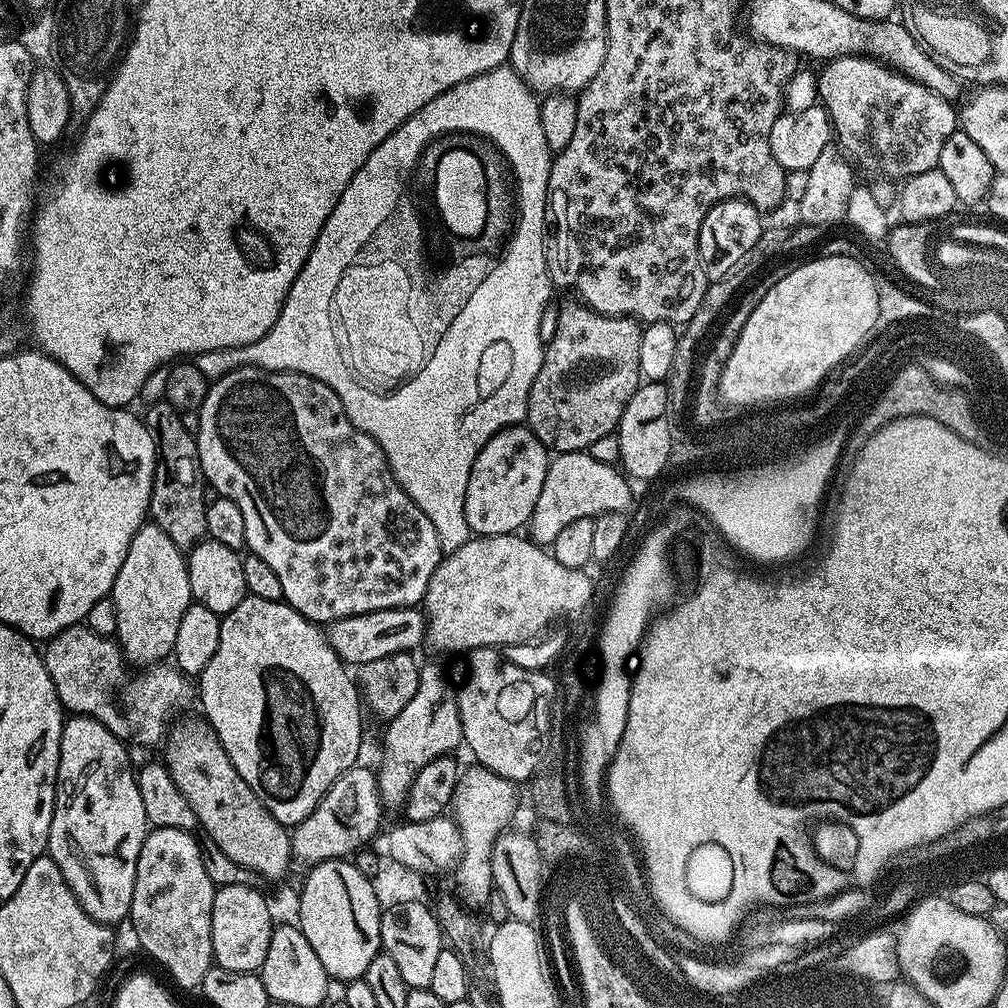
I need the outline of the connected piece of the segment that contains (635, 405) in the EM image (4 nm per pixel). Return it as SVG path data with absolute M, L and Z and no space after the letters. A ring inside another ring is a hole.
M644 382L626 402L626 410L620 419L620 464L623 471L633 481L652 480L661 475L660 466L664 463L668 442L673 438L673 430L668 429L668 386L664 382Z

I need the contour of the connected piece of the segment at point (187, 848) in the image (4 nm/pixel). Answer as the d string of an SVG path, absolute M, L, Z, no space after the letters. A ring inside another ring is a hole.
M153 827L149 831L147 838L142 842L142 850L138 854L138 866L136 867L136 877L134 878L134 894L132 895L132 910L130 917L133 920L134 929L138 932L138 942L144 952L148 951L166 971L172 975L172 980L180 988L196 988L199 989L203 985L206 974L214 966L212 959L212 907L214 906L214 898L216 897L217 885L212 883L210 874L208 873L208 865L206 863L205 853L200 852L200 848L196 845L196 840L192 837L191 831L183 828L158 828Z

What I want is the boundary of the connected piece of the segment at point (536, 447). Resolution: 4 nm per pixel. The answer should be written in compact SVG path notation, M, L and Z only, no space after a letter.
M527 426L504 428L474 458L474 466L470 470L470 482L466 486L466 522L476 536L510 536L519 533L527 525L534 514L534 506L538 506L538 494L542 494L542 482L546 482L546 474L550 463L549 449L537 438Z

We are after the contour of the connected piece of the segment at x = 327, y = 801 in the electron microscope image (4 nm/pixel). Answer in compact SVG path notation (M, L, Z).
M353 766L343 772L318 806L300 824L291 829L292 854L297 861L305 860L308 866L323 864L325 860L348 858L363 849L377 832L381 831L380 786L375 771Z

